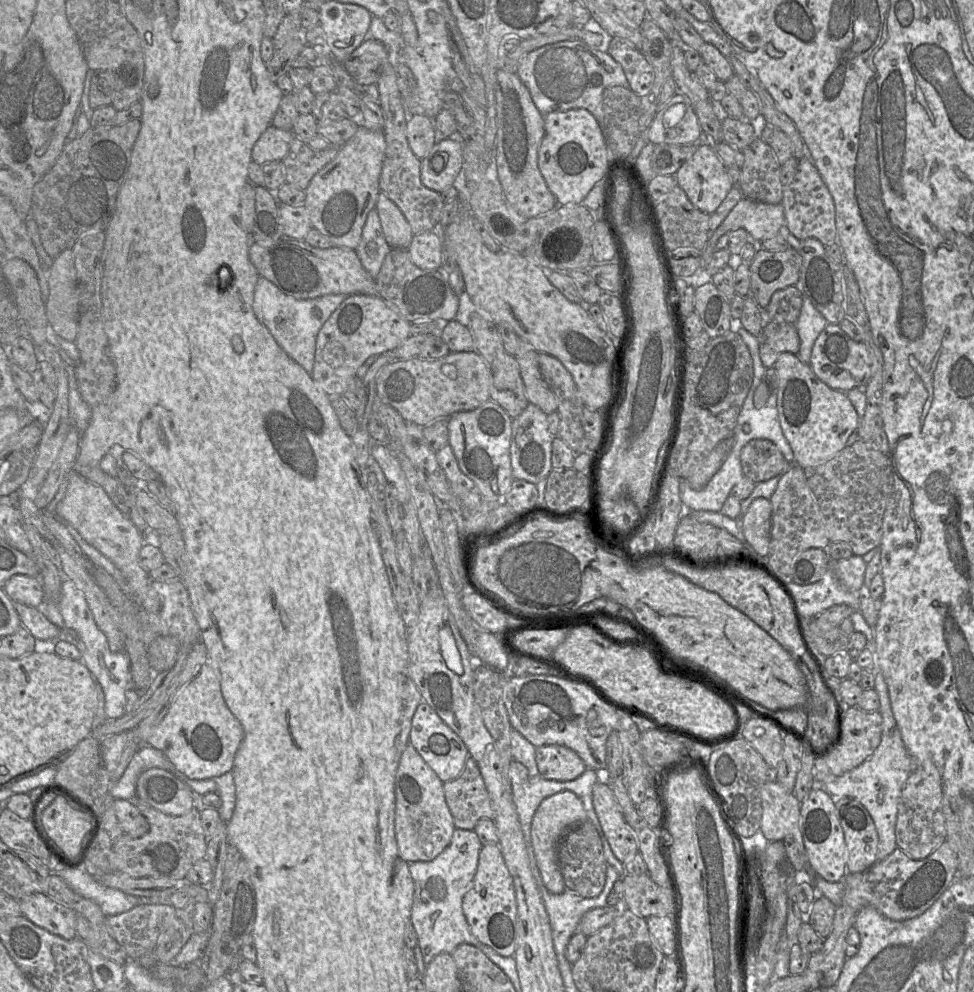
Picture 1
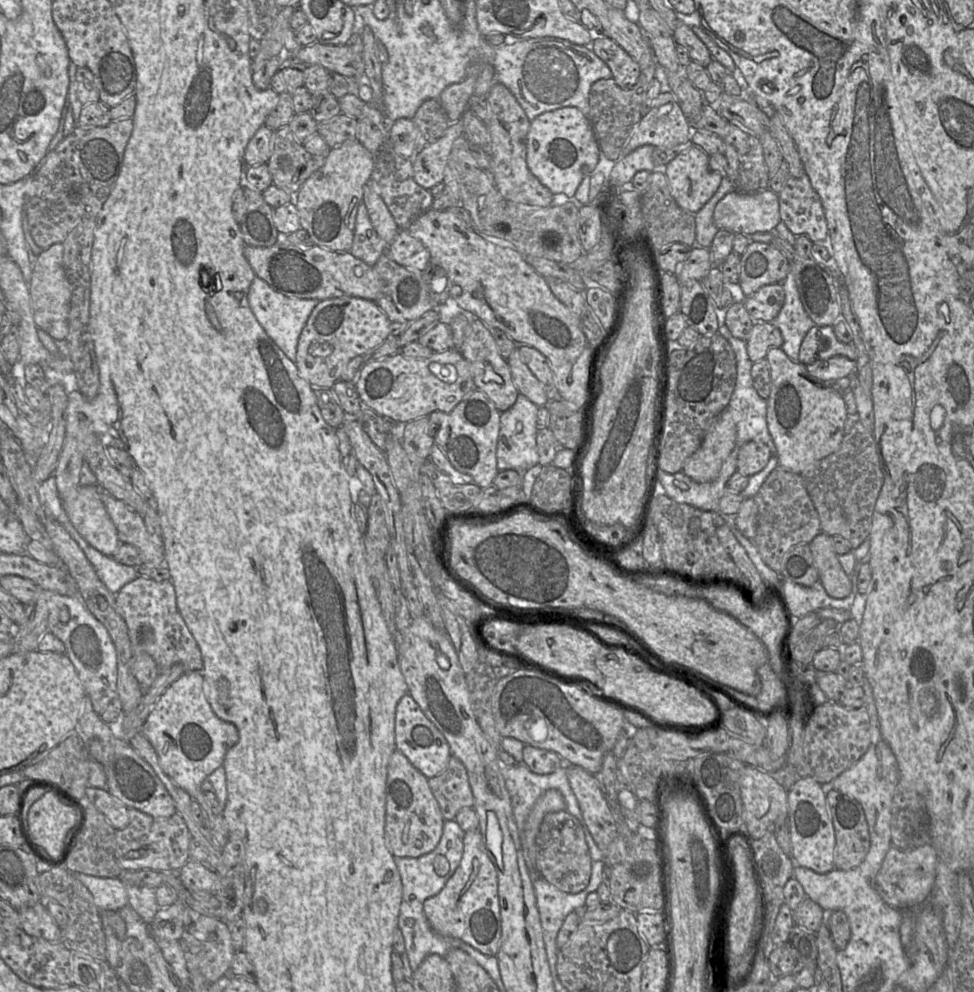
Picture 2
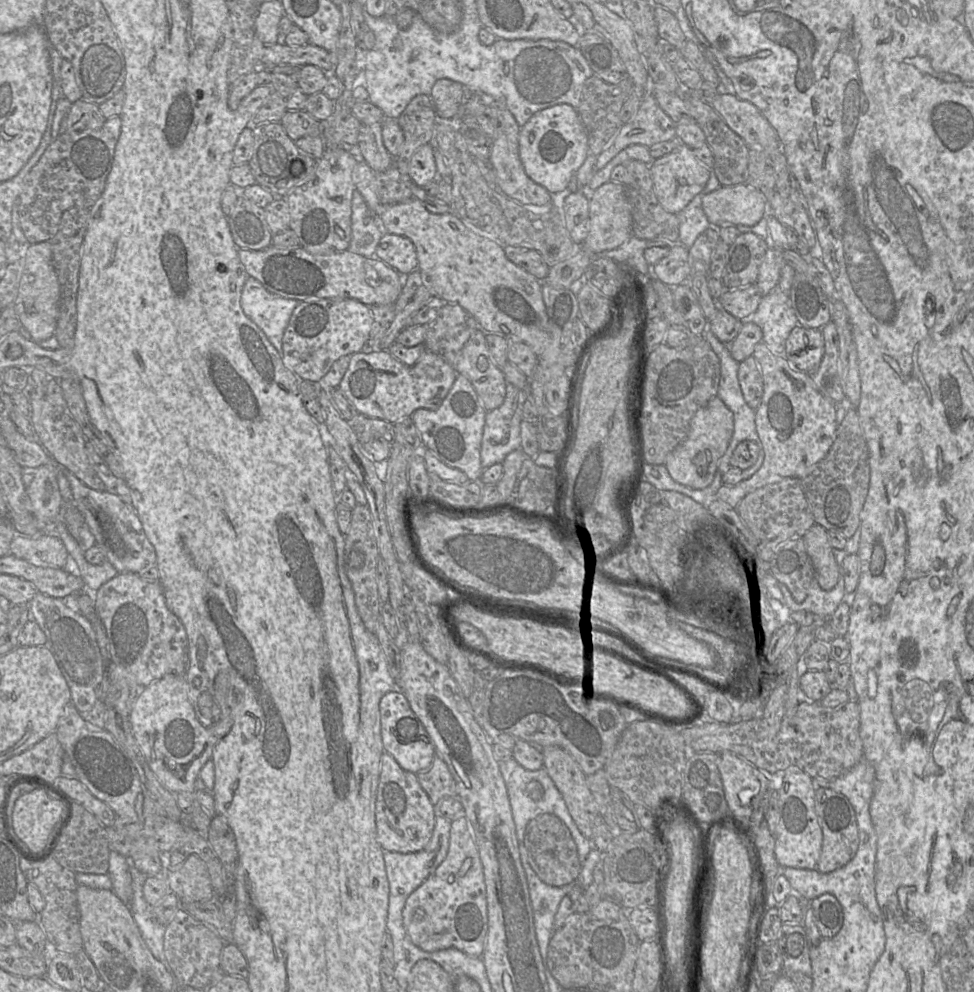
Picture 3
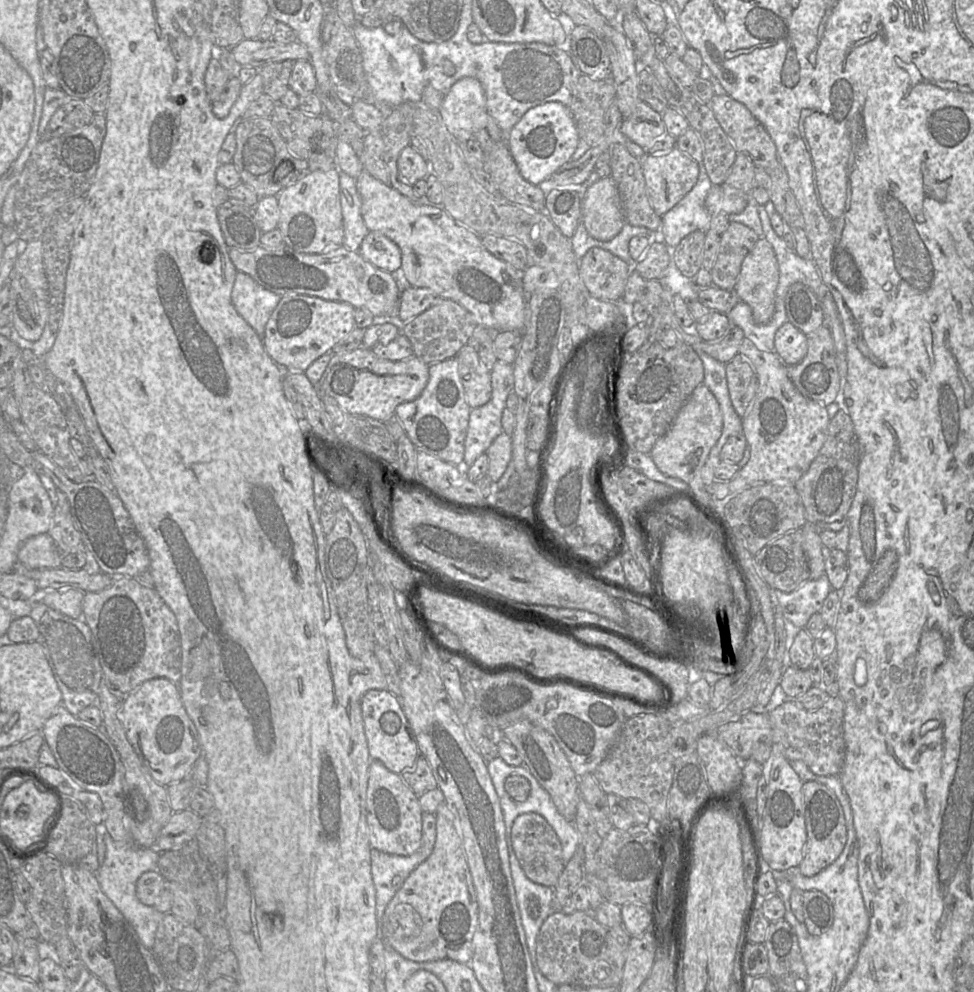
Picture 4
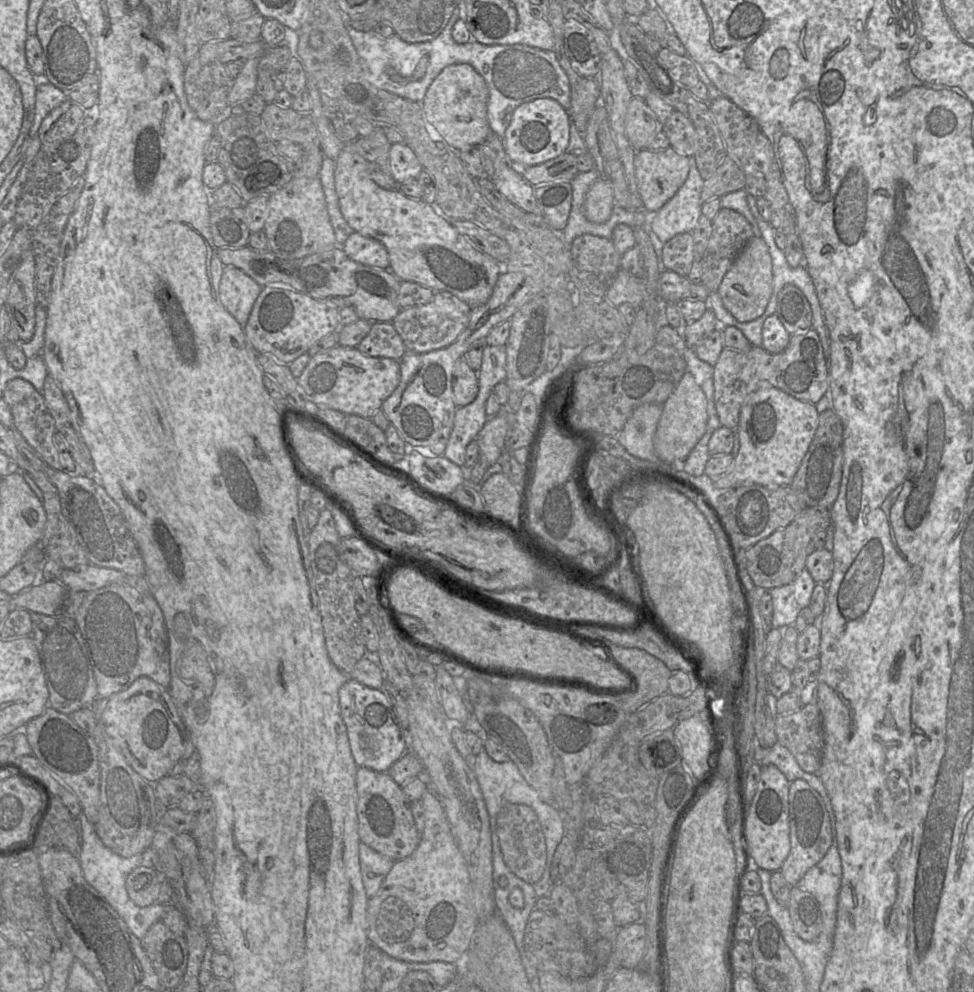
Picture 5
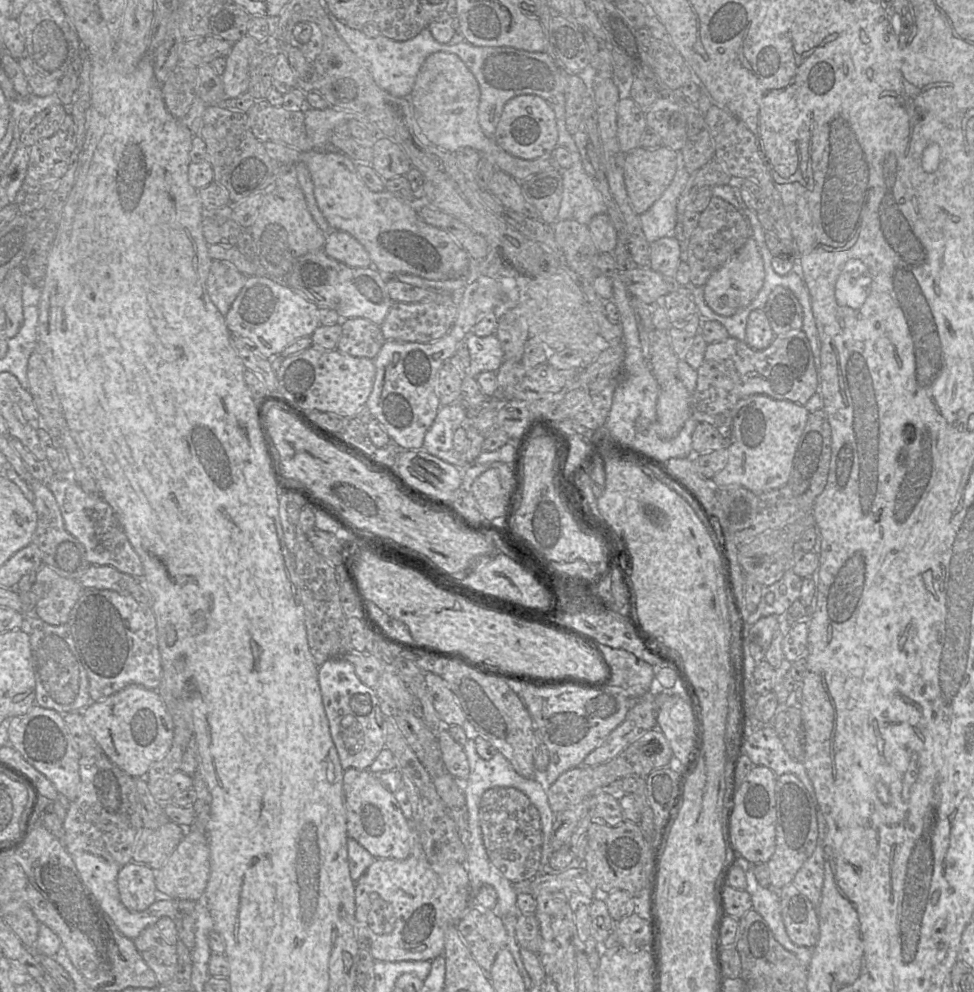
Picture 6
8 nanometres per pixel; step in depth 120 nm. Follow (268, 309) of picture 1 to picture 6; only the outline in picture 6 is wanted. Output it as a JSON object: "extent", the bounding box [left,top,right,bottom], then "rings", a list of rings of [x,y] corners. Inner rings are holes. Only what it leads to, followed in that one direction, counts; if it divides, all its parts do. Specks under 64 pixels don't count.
{"extent":[207,260,248,316],"rings":[[[212,260],[207,277],[207,291],[217,310],[225,316],[243,288],[248,276],[227,261]]]}

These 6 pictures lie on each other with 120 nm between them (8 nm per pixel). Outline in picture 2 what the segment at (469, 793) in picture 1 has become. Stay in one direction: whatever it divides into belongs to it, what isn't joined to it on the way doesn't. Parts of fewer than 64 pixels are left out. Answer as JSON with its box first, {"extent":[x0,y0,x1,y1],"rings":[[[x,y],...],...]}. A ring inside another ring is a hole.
{"extent":[428,756,474,820],"rings":[[[451,756],[446,768],[429,778],[428,783],[445,820],[454,820],[463,808],[473,808],[474,797],[467,770],[458,758]]]}

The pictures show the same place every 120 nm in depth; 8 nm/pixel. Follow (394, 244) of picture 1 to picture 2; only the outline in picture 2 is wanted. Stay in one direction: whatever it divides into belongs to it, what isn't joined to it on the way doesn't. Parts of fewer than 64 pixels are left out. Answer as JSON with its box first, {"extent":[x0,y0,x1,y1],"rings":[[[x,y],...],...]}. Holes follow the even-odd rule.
{"extent":[362,179,400,243],"rings":[[[372,179],[364,186],[362,201],[378,236],[385,243],[391,243],[400,229],[378,193],[378,186]]]}

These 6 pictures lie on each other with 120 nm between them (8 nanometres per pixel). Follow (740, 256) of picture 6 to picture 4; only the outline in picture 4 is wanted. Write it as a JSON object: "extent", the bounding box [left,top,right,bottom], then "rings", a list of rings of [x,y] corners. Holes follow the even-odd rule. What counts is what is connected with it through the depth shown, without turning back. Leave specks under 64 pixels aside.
{"extent":[734,238,779,324],"rings":[[[759,238],[753,249],[743,260],[740,274],[734,287],[734,292],[740,301],[751,307],[755,323],[766,324],[772,318],[778,281],[779,268],[774,250],[765,238]]]}

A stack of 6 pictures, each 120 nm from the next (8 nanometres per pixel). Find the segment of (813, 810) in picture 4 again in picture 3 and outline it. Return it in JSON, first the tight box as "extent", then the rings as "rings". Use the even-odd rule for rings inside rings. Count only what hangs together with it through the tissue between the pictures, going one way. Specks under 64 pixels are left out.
{"extent":[814,787,859,873],"rings":[[[827,787],[815,789],[814,811],[822,830],[822,846],[816,870],[829,873],[846,865],[858,850],[859,830],[856,814],[846,796]]]}

